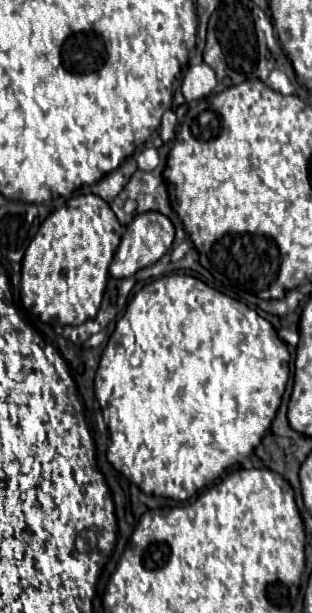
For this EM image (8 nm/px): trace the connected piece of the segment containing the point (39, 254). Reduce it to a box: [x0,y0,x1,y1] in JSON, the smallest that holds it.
[21,193,124,325]

